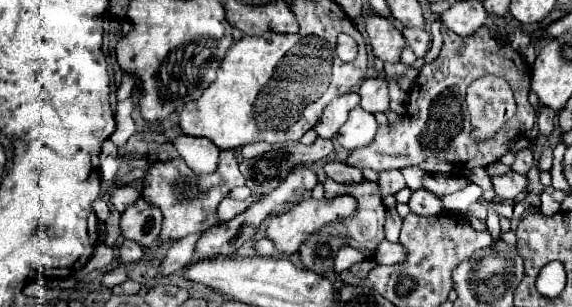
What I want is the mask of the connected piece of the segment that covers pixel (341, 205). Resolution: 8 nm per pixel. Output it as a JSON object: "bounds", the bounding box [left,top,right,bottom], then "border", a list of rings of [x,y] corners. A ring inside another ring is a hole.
{"bounds":[265,195,357,255],"border":[[[341,195],[341,197],[335,197],[333,201],[327,201],[327,199],[303,199],[301,203],[297,203],[295,207],[291,209],[285,209],[277,215],[271,215],[269,219],[269,225],[267,225],[267,233],[265,237],[269,241],[275,243],[275,249],[281,253],[281,255],[291,255],[299,249],[299,245],[317,229],[321,229],[323,225],[327,223],[333,223],[333,221],[341,221],[345,217],[349,217],[353,211],[355,211],[357,203],[353,197],[349,195]]]}

